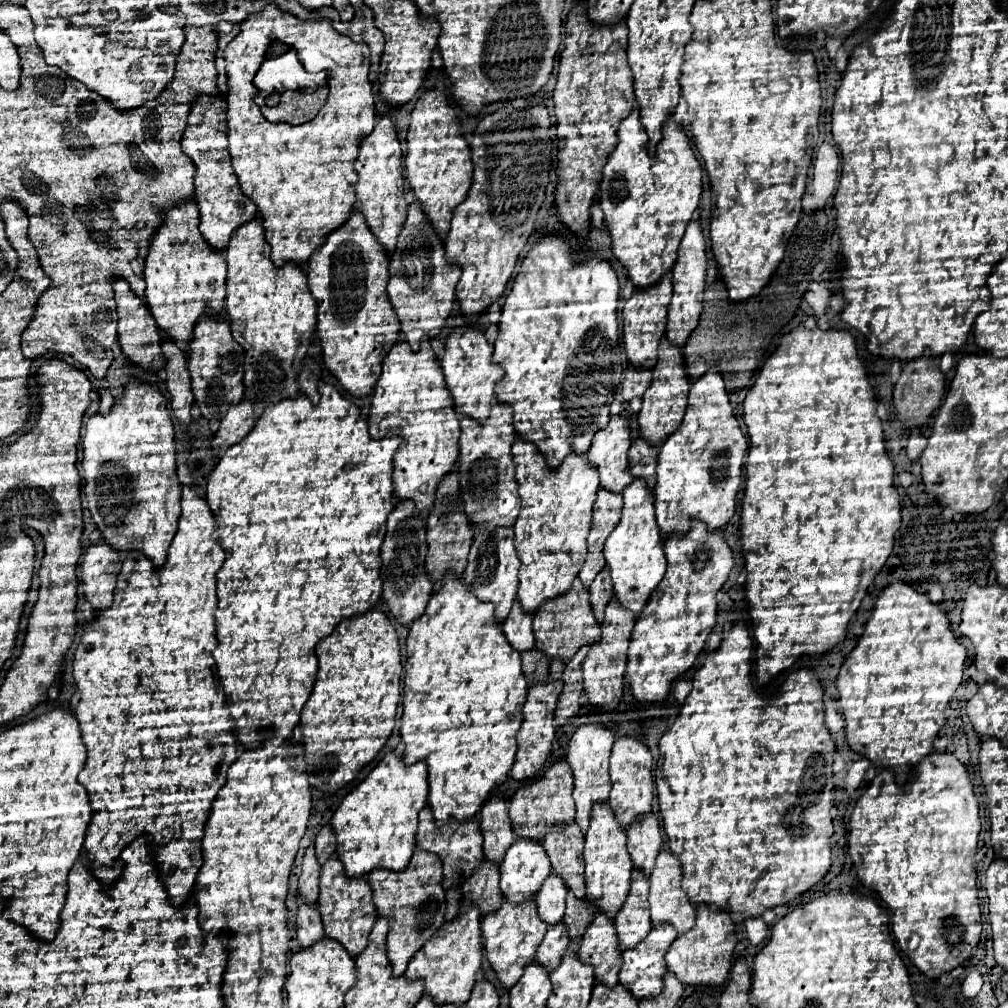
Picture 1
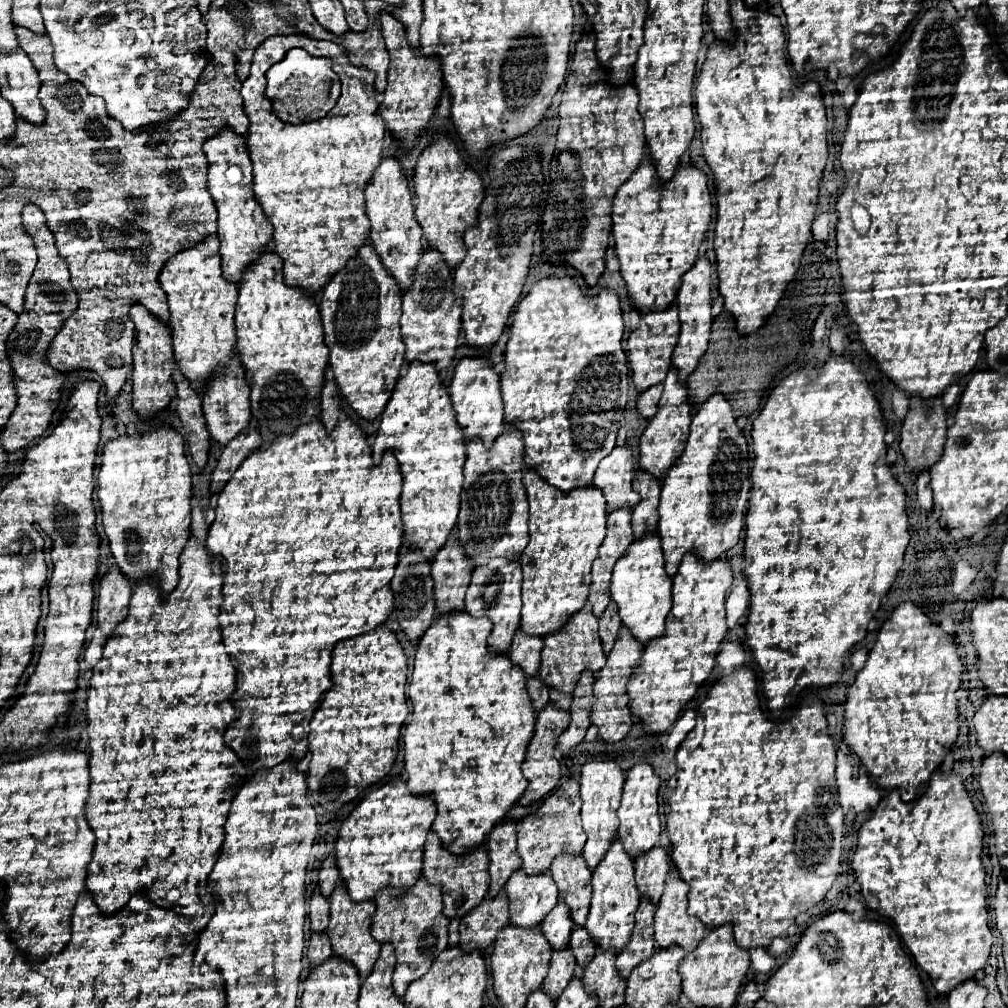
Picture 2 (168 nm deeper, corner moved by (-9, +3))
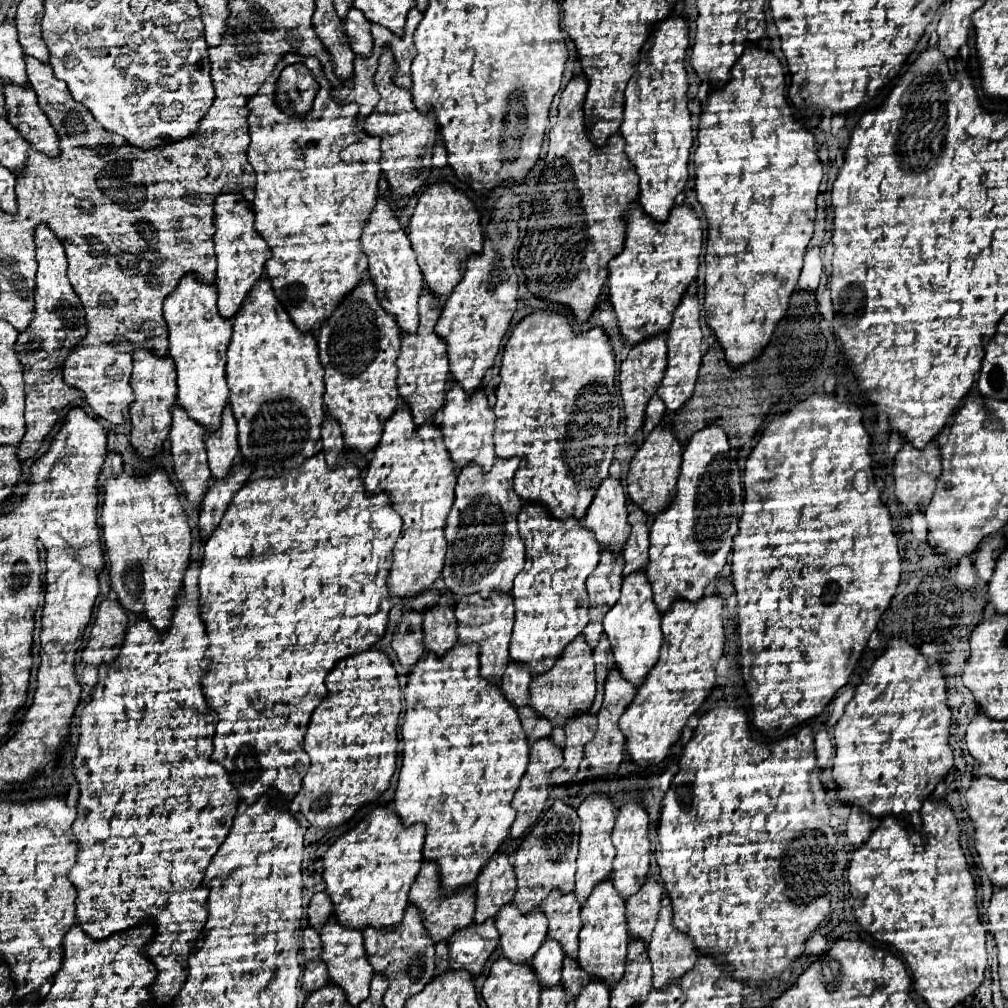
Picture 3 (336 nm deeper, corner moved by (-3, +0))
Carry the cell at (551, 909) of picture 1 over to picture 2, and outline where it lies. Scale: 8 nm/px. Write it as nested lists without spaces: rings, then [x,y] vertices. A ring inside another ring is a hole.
[[[558,899],[556,907],[544,917],[540,927],[542,927],[544,935],[546,935],[546,939],[550,941],[552,949],[558,949],[558,947],[566,947],[568,945],[572,925],[574,923],[572,923],[568,905],[562,899]]]

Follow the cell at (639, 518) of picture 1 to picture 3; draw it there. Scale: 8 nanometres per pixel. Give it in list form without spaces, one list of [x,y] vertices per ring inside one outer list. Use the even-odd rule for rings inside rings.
[[[644,572],[630,574],[624,578],[622,584],[622,596],[616,602],[616,606],[604,616],[604,634],[610,640],[610,648],[614,654],[616,668],[628,680],[634,688],[640,688],[648,672],[658,662],[658,654],[662,648],[662,630],[660,630],[660,612],[656,610],[656,604],[652,600],[652,588],[648,584],[648,578]]]

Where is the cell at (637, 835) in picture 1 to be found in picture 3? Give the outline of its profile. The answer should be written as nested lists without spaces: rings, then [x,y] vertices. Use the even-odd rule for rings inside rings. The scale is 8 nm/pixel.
[[[648,878],[640,892],[626,902],[626,918],[628,918],[628,932],[630,938],[642,940],[644,944],[650,942],[652,930],[658,920],[660,902],[662,902],[664,888],[654,878]]]

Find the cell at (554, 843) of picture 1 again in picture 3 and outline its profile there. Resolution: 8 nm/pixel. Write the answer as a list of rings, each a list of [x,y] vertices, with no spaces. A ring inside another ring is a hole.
[[[550,894],[542,912],[548,918],[548,938],[562,946],[562,952],[570,958],[578,958],[578,932],[580,932],[580,904],[574,894]]]

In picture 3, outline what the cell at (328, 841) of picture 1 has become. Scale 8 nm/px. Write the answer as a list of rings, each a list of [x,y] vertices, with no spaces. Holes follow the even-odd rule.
[[[318,892],[312,898],[310,906],[308,906],[308,922],[310,922],[312,928],[320,930],[328,922],[330,916],[332,916],[332,902],[330,902],[328,894],[326,892]]]

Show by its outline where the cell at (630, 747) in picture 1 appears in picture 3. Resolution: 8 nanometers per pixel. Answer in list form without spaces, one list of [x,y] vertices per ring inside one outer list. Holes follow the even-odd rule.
[[[628,802],[620,808],[614,832],[612,832],[612,844],[616,848],[614,858],[614,872],[612,872],[612,884],[620,892],[624,900],[634,896],[642,884],[646,882],[646,874],[650,868],[650,842],[648,842],[648,814],[642,806]]]

